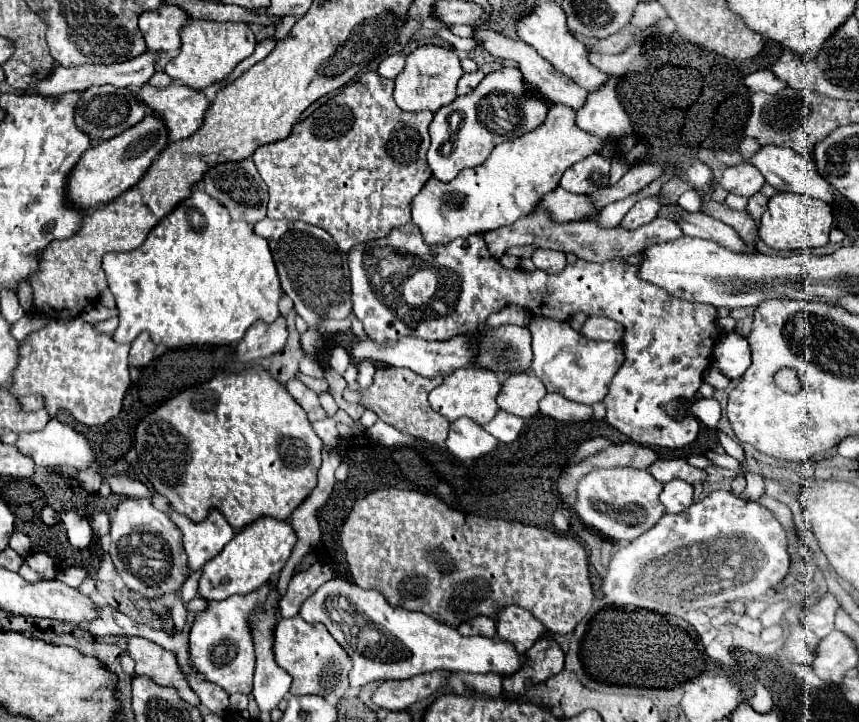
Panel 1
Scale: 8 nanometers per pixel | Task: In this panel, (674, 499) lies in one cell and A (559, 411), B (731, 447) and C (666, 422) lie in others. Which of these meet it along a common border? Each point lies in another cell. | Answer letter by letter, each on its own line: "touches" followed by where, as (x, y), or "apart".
A: apart
B: apart
C: apart

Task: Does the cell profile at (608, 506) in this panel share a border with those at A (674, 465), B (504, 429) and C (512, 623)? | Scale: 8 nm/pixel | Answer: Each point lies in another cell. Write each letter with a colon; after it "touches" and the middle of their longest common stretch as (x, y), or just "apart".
A: touches (655, 477)
B: apart
C: apart

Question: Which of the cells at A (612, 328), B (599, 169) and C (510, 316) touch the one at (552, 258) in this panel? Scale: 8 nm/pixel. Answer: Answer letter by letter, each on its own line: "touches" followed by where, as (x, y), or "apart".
A: apart
B: apart
C: apart

